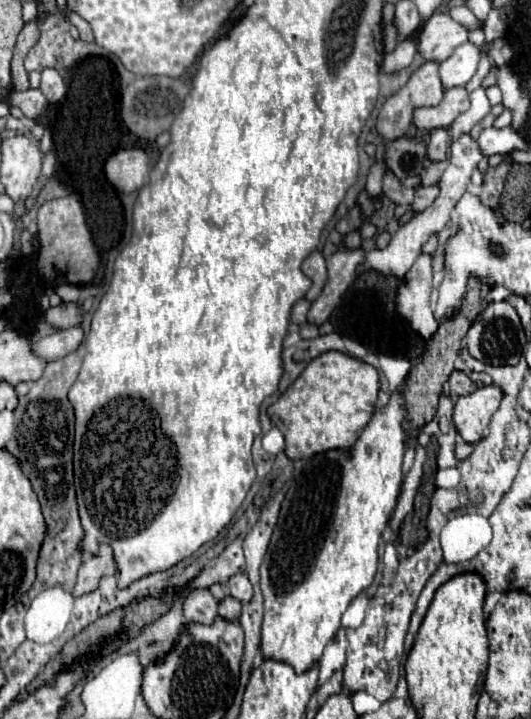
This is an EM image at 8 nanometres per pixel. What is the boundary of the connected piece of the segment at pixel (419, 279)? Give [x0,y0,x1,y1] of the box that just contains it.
[397,253,439,339]

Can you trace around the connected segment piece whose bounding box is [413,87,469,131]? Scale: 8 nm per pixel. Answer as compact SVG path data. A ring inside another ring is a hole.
M465 87L447 89L445 97L435 107L419 107L413 111L413 123L417 129L431 131L437 127L449 127L455 117L469 109L469 93Z

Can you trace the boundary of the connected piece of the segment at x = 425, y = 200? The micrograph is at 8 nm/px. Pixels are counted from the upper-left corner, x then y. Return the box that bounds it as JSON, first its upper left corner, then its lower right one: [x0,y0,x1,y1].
[413,185,439,211]

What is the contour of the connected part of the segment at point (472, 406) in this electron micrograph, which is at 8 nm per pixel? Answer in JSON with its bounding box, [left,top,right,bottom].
[453,385,503,443]

